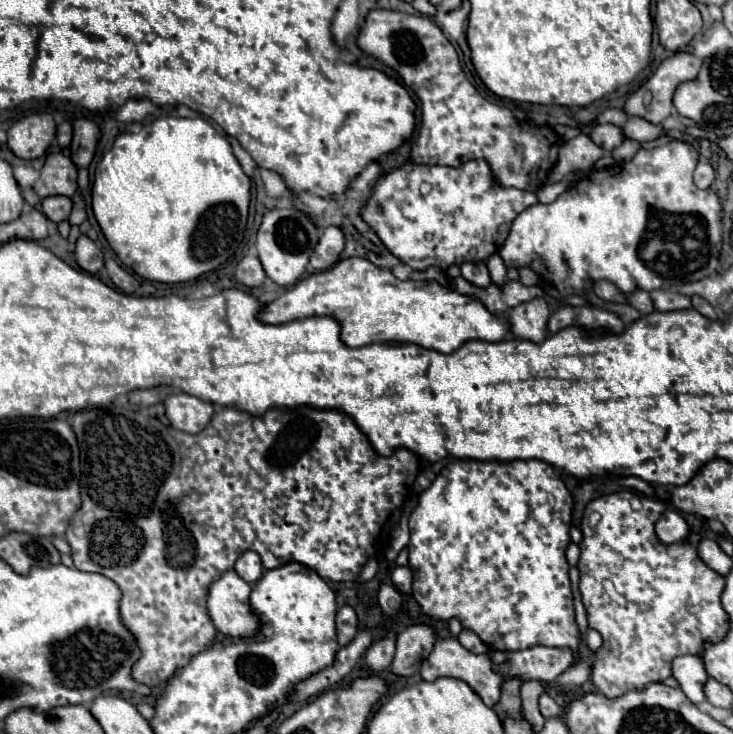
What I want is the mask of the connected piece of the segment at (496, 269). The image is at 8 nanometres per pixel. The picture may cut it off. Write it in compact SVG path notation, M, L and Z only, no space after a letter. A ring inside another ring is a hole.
M493 254L489 260L487 260L487 268L489 268L489 274L491 274L491 282L495 286L503 286L505 284L505 274L507 274L507 268L501 260L499 254Z

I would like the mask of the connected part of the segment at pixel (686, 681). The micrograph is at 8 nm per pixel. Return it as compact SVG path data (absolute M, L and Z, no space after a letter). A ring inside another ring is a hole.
M677 656L673 660L673 678L679 682L683 694L693 702L699 704L705 700L701 686L709 678L705 666L699 656Z

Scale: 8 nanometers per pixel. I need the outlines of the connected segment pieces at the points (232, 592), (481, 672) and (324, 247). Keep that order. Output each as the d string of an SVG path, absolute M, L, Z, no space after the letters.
M235 570L225 572L209 588L207 608L219 632L233 638L251 638L257 630L257 614L249 610L251 586Z
M447 638L447 640L437 640L433 652L429 654L429 658L421 664L421 676L423 680L437 680L443 676L451 676L451 678L459 678L463 682L467 682L481 698L487 706L495 706L499 702L501 696L501 684L503 684L503 674L493 670L493 660L489 658L489 654L493 654L493 650L485 652L485 654L473 654L469 650L465 650L457 638Z
M329 226L321 232L321 238L319 238L319 242L311 254L309 264L315 270L327 270L339 260L339 254L343 252L343 248L345 248L343 232L335 226Z

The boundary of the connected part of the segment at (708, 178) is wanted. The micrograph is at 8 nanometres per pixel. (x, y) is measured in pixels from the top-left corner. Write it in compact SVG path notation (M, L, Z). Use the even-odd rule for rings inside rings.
M701 160L697 164L697 168L695 168L695 176L693 178L695 178L695 186L697 188L709 188L711 182L715 180L715 170L709 166L709 162Z

